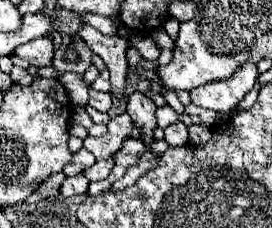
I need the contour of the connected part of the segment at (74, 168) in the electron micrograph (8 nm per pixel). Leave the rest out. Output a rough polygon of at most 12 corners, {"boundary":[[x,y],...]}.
{"boundary":[[81,148],[71,164],[63,168],[67,176],[83,174],[95,164],[95,156]]}

